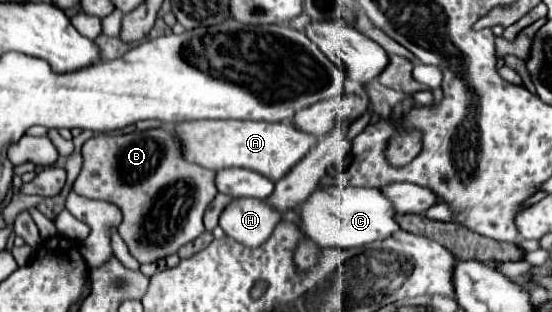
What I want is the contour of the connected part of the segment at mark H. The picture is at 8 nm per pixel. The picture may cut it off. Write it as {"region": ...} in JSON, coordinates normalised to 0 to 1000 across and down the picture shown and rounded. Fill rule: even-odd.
{"region":[[[424,635],[399,692],[399,724],[409,756],[435,769],[446,788],[471,788],[486,769],[496,724],[511,705],[511,679],[493,679],[478,641]]]}

